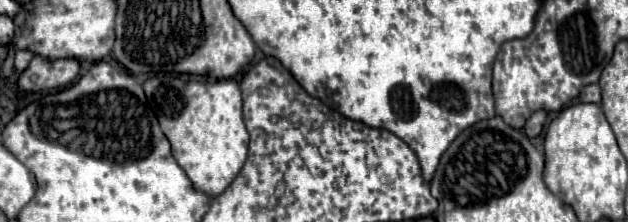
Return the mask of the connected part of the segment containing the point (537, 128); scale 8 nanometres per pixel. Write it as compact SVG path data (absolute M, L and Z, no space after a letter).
M537 110L525 124L523 132L529 136L529 138L537 138L545 126L545 118L547 118L547 112L545 110Z

